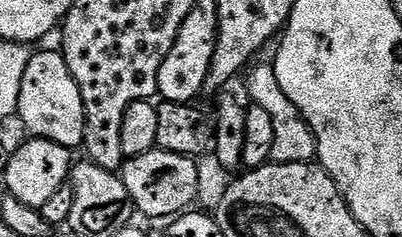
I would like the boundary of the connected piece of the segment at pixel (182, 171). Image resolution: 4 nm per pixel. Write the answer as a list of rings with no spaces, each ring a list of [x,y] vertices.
[[[161,149],[127,159],[120,174],[134,203],[135,212],[150,219],[166,220],[183,214],[189,208],[186,206],[198,195],[198,167],[194,163],[197,162],[189,155],[168,153]]]

